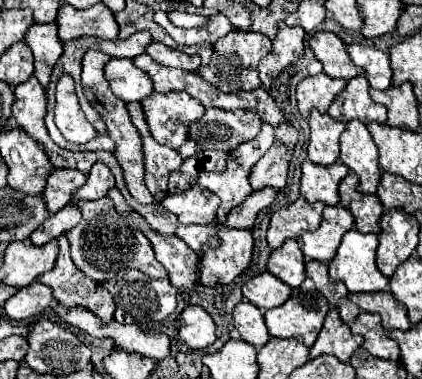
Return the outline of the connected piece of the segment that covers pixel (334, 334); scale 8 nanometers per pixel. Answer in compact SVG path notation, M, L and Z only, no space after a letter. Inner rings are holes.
M330 307L324 319L324 327L318 333L318 339L310 349L310 359L322 353L330 353L330 355L336 355L340 361L348 361L352 353L362 345L362 341L364 341L362 335L354 335L350 327L342 323L338 309Z

